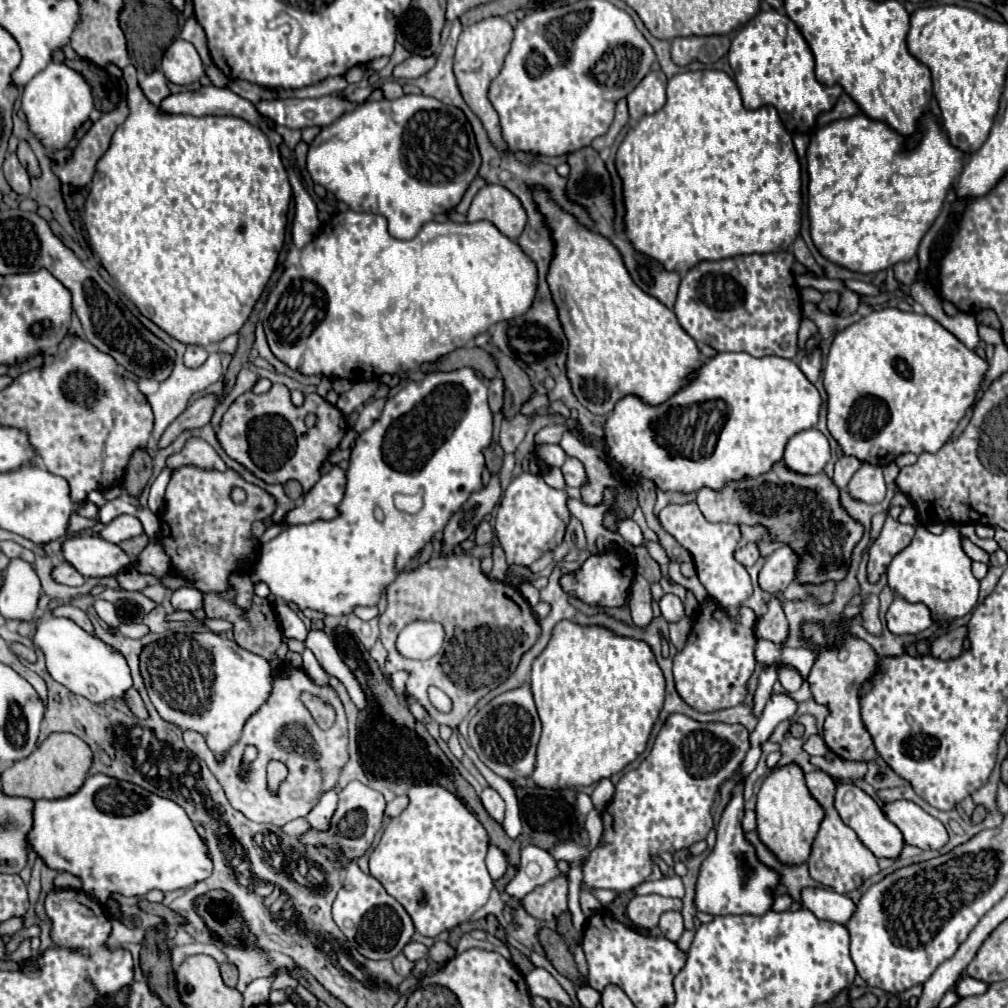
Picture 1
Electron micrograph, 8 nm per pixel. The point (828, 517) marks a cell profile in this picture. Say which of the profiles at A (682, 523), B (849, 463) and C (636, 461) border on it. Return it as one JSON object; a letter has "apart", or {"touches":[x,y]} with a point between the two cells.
{"A":{"touches":[708,519]},"B":{"touches":[836,483]},"C":{"touches":[738,479]}}

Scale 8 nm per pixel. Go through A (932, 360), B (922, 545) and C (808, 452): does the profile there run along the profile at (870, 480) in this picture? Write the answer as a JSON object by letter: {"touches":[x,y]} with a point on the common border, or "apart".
{"A":{"touches":[873,463]},"B":"apart","C":"apart"}

